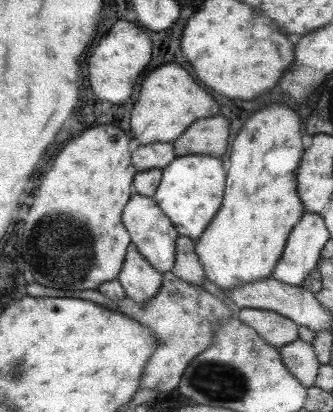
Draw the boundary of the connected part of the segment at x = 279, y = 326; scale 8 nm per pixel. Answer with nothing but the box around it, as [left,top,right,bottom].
[235,308,298,349]

